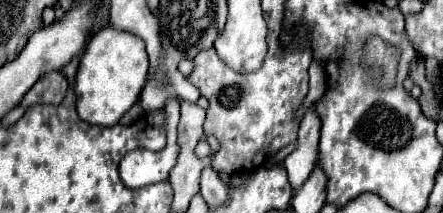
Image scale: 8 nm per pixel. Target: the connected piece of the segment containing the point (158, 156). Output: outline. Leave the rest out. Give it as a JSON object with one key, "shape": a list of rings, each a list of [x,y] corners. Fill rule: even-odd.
{"shape":[[[169,101],[165,105],[167,117],[167,145],[165,149],[153,151],[131,151],[123,157],[119,165],[119,177],[129,189],[141,189],[169,177],[171,167],[177,157],[177,123],[179,123],[179,103]]]}

